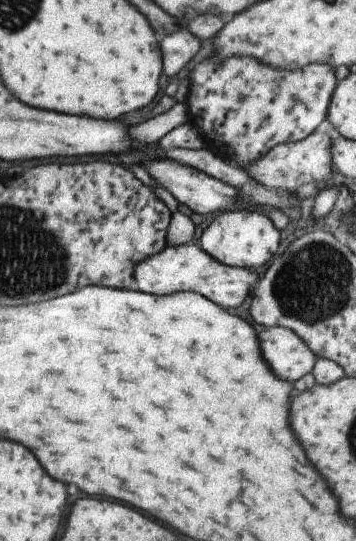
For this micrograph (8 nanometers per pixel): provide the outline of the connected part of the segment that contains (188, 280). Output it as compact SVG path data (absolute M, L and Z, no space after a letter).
M190 242L175 247L165 246L161 253L151 255L133 267L133 288L136 291L163 296L177 292L195 292L230 311L243 303L256 281L259 279L253 269L229 267L219 263L207 255L199 245Z

